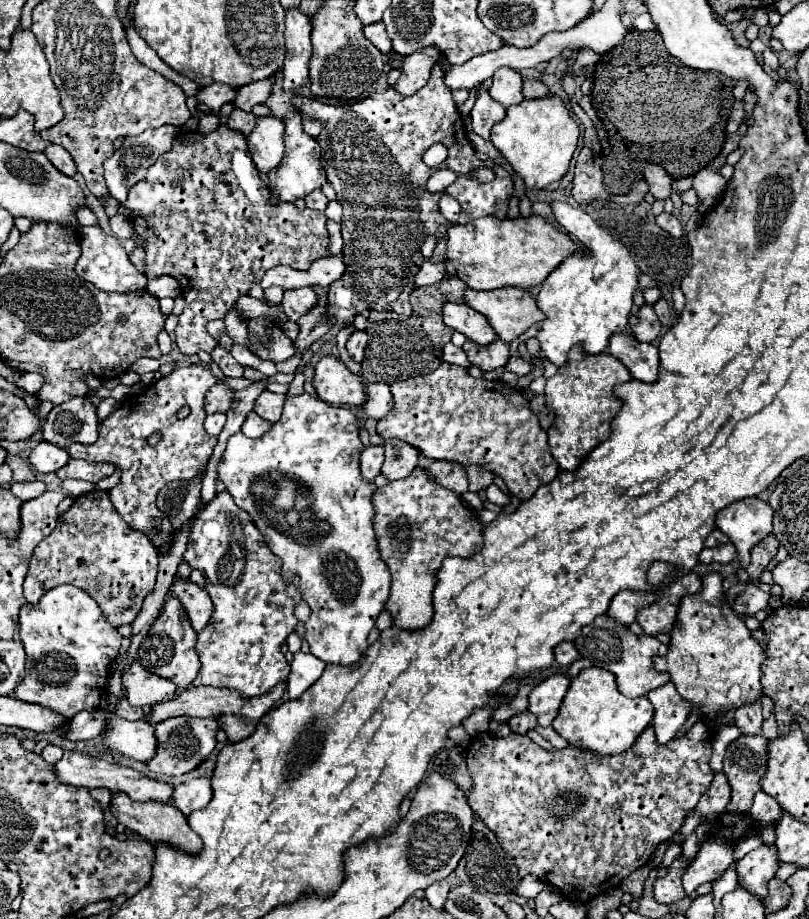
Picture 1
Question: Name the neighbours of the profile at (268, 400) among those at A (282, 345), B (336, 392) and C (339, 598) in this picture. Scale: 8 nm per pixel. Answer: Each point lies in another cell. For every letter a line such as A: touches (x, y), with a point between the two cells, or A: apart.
A: apart
B: apart
C: touches (281, 412)

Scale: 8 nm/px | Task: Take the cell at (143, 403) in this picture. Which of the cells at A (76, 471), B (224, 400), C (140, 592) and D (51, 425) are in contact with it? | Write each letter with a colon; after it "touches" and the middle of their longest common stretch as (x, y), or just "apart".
A: touches (94, 461)
B: touches (205, 396)
C: touches (129, 525)
D: touches (87, 443)

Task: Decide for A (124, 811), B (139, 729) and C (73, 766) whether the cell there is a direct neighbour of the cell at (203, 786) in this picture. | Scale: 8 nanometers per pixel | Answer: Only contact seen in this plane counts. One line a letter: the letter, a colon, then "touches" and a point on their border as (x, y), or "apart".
A: touches (178, 809)
B: apart
C: touches (171, 794)

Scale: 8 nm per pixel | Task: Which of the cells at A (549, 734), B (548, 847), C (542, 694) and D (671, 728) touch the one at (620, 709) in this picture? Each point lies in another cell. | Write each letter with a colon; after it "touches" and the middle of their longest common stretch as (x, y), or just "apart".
A: touches (559, 734)
B: touches (612, 753)
C: touches (561, 701)
D: touches (652, 708)

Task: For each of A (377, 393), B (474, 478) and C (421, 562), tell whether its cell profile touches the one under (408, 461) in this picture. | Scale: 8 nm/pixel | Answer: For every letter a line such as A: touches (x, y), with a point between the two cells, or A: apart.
A: apart
B: apart
C: touches (405, 476)

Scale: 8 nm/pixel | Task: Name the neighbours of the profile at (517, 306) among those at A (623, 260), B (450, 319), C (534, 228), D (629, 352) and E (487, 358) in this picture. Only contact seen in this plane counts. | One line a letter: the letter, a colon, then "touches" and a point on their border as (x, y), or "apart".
A: touches (535, 322)
B: touches (485, 317)
C: touches (499, 288)
D: apart
E: touches (503, 340)

